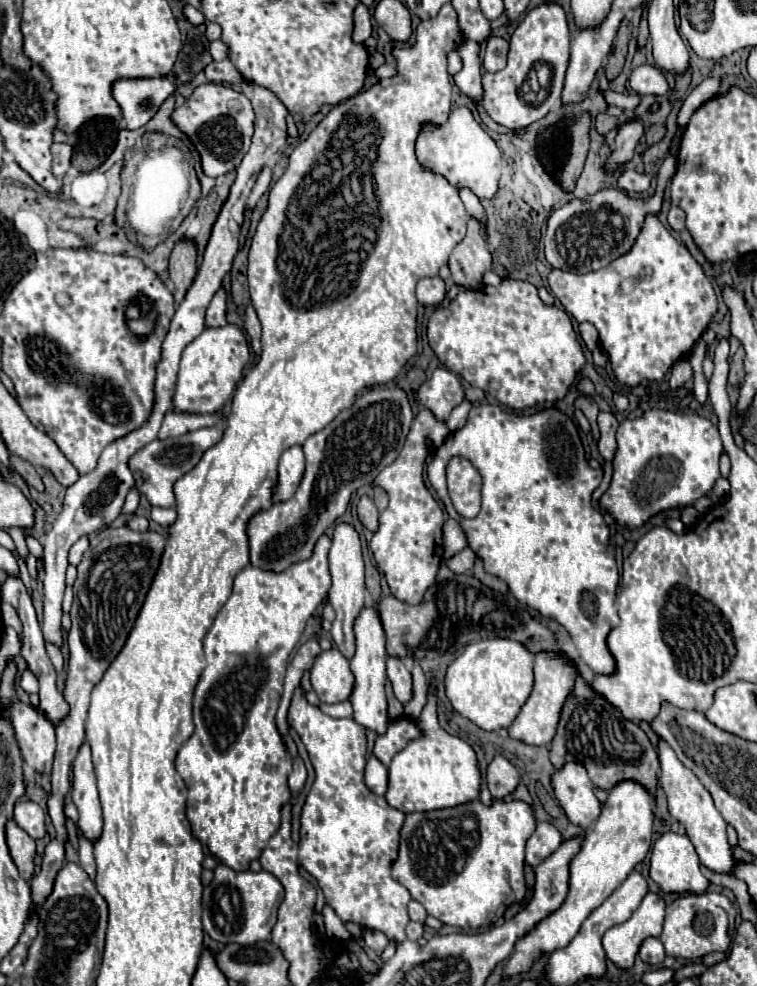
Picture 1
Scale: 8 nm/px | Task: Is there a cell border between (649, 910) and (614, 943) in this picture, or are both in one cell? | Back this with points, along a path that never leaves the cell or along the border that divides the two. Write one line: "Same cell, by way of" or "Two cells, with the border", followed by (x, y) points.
Same cell, by way of (628, 928)

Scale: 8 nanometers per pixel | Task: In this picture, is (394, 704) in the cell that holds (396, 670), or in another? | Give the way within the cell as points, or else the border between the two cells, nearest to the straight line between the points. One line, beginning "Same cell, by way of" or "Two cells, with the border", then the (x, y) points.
Two cells, with the border (388, 680), (391, 681), (391, 684), (393, 685), (393, 692), (395, 693), (397, 700), (399, 700), (399, 702), (402, 702), (404, 705)

